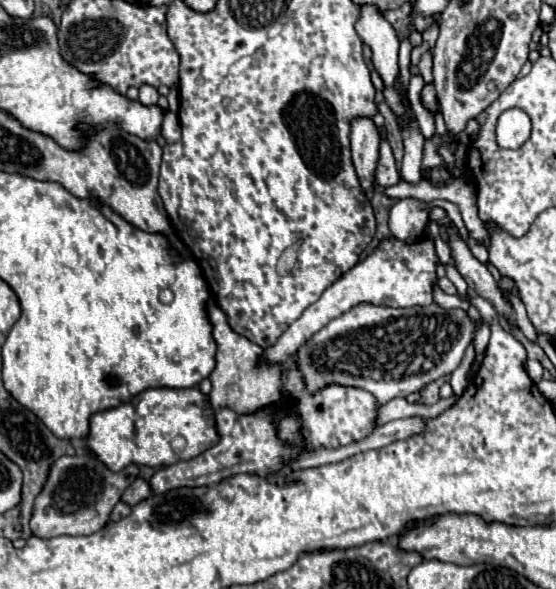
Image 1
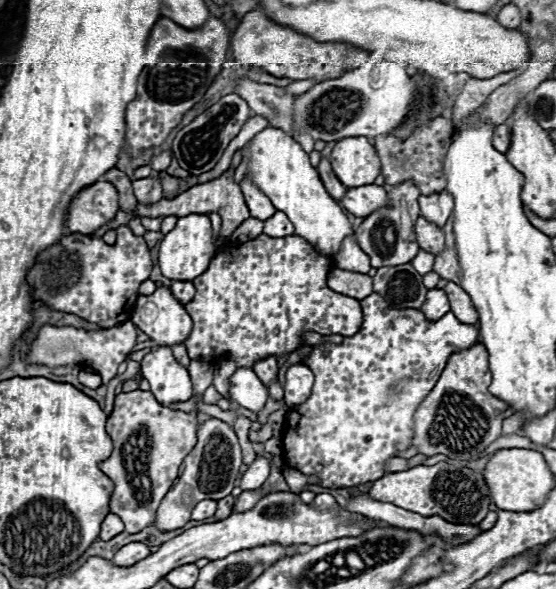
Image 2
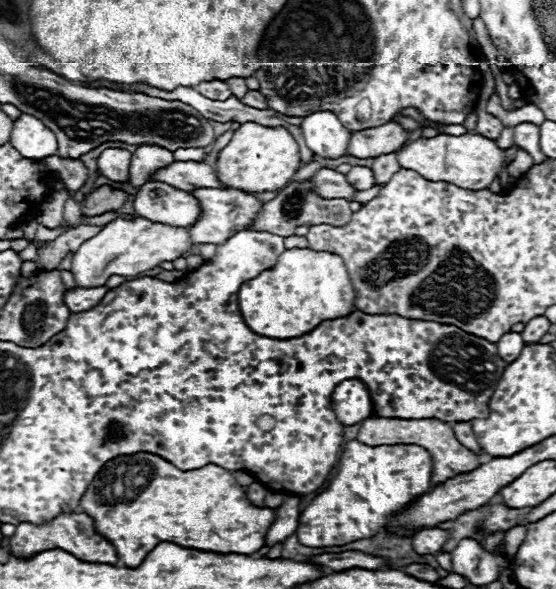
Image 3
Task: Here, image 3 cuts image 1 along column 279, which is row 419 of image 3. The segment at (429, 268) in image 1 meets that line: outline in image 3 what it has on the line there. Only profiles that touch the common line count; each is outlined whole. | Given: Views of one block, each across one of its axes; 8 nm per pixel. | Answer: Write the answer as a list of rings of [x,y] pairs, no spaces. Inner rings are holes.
[[[344,380],[332,392],[332,408],[340,422],[358,424],[372,416],[370,390],[362,380]]]

